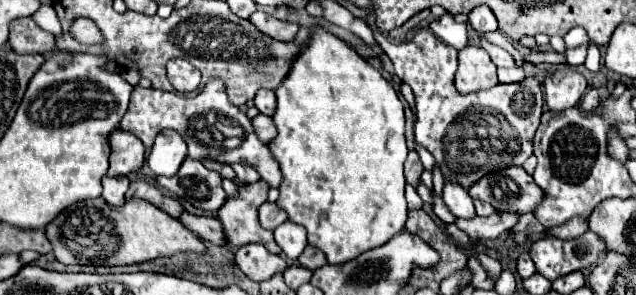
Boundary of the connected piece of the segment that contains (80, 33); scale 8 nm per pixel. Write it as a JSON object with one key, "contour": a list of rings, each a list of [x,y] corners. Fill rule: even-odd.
{"contour":[[[76,17],[70,25],[70,35],[84,45],[100,45],[104,43],[104,35],[100,31],[100,27],[88,19],[88,17]]]}

